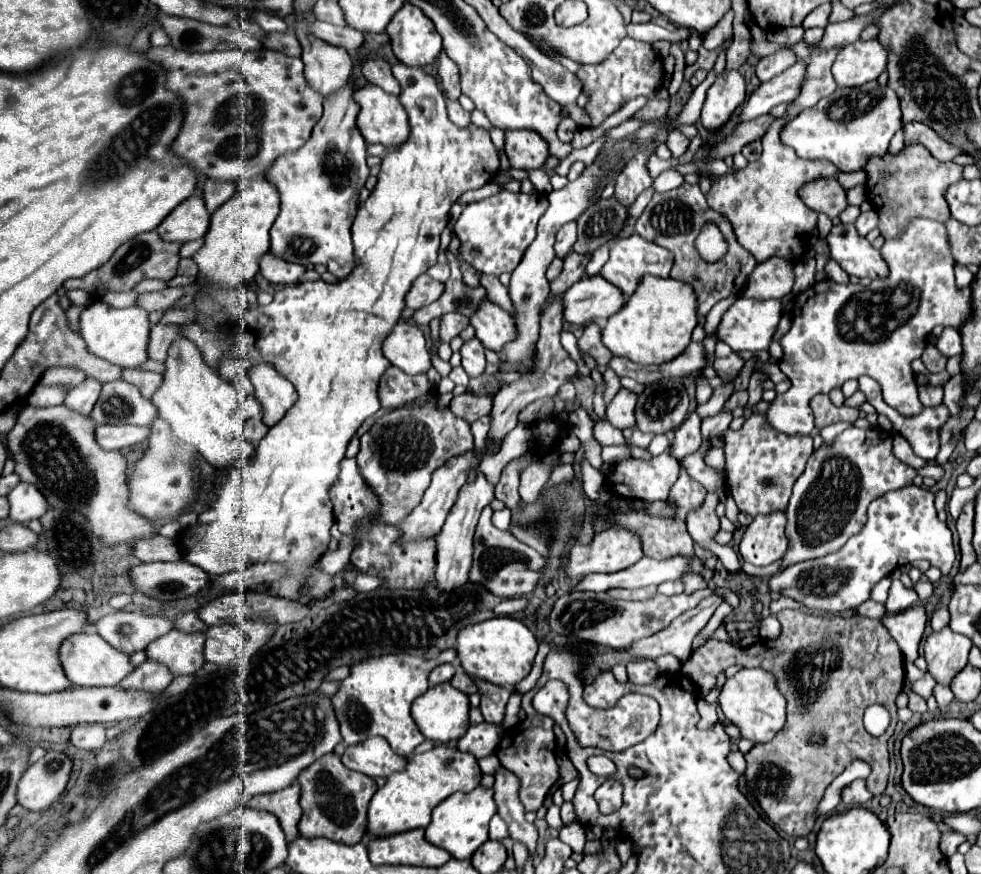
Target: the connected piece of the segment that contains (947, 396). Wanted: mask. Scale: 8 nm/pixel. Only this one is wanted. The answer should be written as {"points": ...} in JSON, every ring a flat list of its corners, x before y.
{"points":[[960,373,952,375,944,383,944,405,948,405,950,415,958,415,962,411,962,397,964,397,964,379]]}

